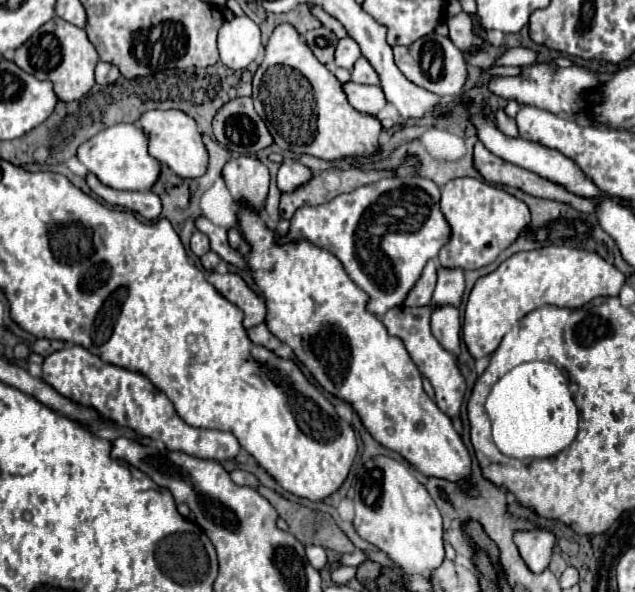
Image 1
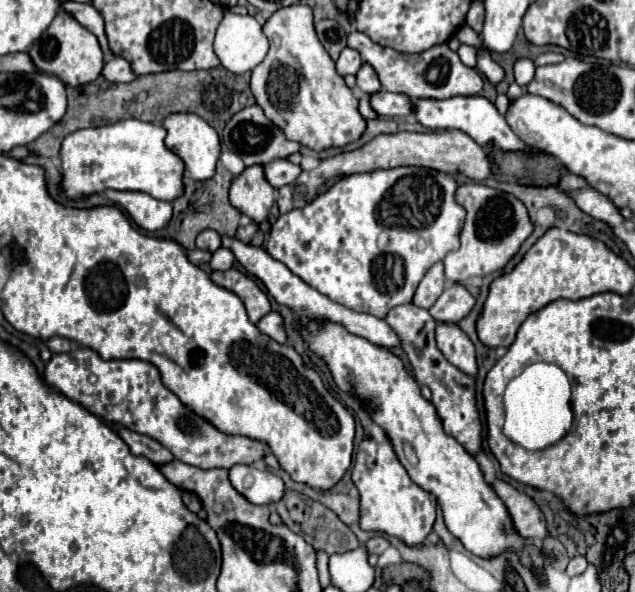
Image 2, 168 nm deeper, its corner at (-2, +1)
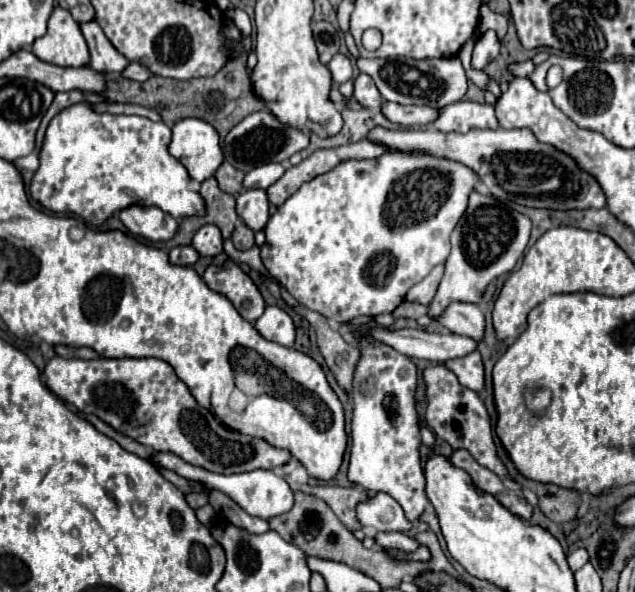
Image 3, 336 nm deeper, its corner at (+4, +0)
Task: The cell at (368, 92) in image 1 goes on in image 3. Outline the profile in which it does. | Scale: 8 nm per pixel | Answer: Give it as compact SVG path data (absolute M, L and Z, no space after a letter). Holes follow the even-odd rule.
M388 102L382 108L384 116L396 124L402 126L430 126L440 110L438 108L430 108L430 106L394 106L394 102Z

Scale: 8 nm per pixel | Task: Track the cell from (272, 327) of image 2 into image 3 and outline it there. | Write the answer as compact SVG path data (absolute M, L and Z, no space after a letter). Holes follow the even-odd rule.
M266 306L264 314L254 322L256 330L270 342L280 346L294 346L296 326L280 306Z

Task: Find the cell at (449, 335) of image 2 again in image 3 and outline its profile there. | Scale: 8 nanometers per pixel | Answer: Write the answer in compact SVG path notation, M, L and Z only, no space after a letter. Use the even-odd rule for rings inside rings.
M478 352L468 354L466 358L456 358L454 362L446 362L446 366L456 374L462 386L474 392L484 390L484 364Z

